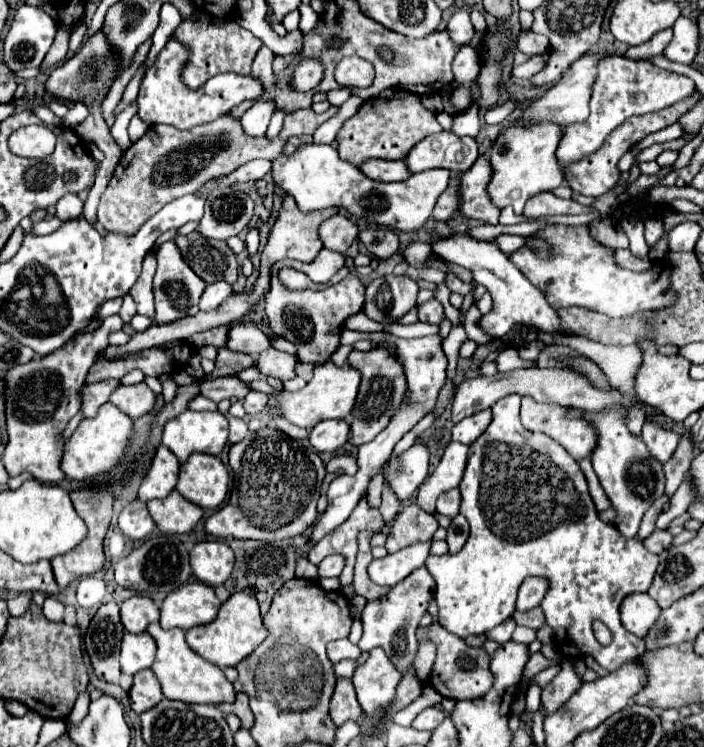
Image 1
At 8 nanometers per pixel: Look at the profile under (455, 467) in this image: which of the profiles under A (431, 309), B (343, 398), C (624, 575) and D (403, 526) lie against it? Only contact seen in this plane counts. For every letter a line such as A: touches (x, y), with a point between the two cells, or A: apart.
A: apart
B: apart
C: touches (465, 466)
D: touches (421, 508)

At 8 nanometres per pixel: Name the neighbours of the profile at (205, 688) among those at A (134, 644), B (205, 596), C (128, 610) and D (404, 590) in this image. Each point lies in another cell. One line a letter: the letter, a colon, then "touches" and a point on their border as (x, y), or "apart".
A: touches (156, 646)
B: touches (171, 628)
C: touches (150, 623)
D: apart

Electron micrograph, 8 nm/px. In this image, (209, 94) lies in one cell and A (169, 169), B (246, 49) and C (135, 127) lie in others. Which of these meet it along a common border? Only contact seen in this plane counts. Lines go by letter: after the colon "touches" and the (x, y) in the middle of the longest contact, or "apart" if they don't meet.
A: touches (188, 129)
B: touches (210, 78)
C: touches (142, 120)

